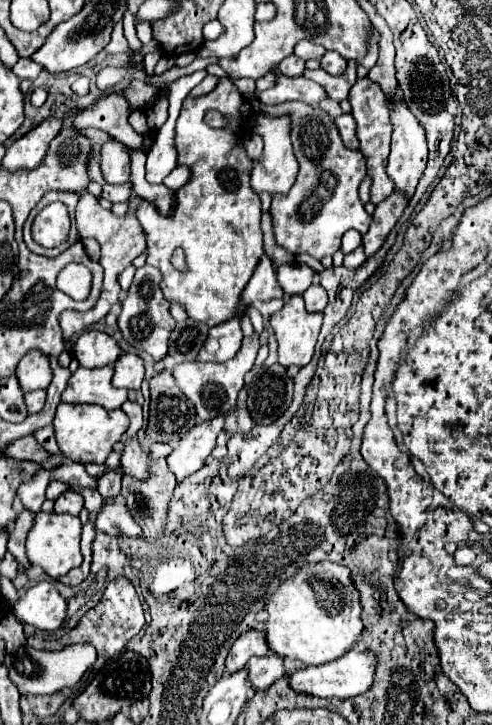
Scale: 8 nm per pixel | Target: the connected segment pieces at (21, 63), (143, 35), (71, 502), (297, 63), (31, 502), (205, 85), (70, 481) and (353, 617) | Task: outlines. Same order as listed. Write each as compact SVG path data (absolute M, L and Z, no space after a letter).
M19 59L11 71L13 71L19 79L29 79L29 81L33 81L33 79L41 73L41 67L37 67L37 63L33 63L31 59Z
M135 17L135 31L141 43L148 43L152 38L151 21L141 21Z
M65 491L59 495L59 499L55 501L55 513L69 513L69 515L79 515L79 511L83 509L83 497L75 491Z
M289 55L287 59L283 59L279 63L279 69L287 77L301 77L303 75L303 69L305 69L305 61L299 59L297 55Z
M39 469L35 473L35 477L29 483L21 483L17 495L23 501L23 507L29 507L33 513L37 513L45 501L45 489L49 485L49 471L47 469Z
M207 75L193 91L191 91L191 97L201 97L201 95L207 95L207 93L211 93L213 89L215 89L215 85L217 85L217 77L213 77L213 75Z
M63 461L59 467L53 469L53 477L57 481L63 481L71 487L75 485L81 485L81 487L91 487L95 489L95 477L89 477L85 467L81 463L73 463L73 461Z
M333 561L301 567L271 593L265 611L269 613L265 621L269 651L281 659L297 659L303 665L321 665L329 663L329 659L339 659L339 655L345 655L345 651L353 647L363 631L359 595L349 579L349 569Z

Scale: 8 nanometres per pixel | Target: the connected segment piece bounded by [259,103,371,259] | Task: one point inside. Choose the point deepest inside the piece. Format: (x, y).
(323, 203)

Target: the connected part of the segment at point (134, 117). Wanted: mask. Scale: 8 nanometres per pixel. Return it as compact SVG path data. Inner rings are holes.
M135 110L130 114L129 123L135 131L139 131L139 134L144 134L150 130L147 124L147 116L141 110Z

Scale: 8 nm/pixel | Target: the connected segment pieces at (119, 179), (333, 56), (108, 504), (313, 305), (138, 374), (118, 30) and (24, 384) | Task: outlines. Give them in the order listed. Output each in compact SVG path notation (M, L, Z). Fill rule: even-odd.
M109 139L101 149L101 173L111 185L121 185L129 181L131 161L125 145L117 139Z
M327 51L327 53L321 57L321 69L325 69L325 71L331 73L331 75L341 75L341 73L345 71L345 67L347 67L347 61L345 61L341 55L337 55L335 51L333 51L333 53Z
M119 497L103 501L101 511L95 517L95 527L111 535L129 535L129 537L143 535L141 527L135 523L129 509Z
M315 281L315 283L303 293L303 299L305 299L305 309L307 309L309 313L323 311L325 305L327 305L327 291Z
M123 353L115 363L115 375L113 375L113 387L123 389L139 389L143 381L143 359L135 353Z
M119 21L115 27L113 27L113 35L111 35L111 43L105 47L107 54L109 53L125 53L129 51L129 45L127 45L127 39L123 35L123 23Z
M29 351L25 359L17 365L17 377L23 391L35 391L35 389L47 389L51 383L51 367L49 357L41 351Z

